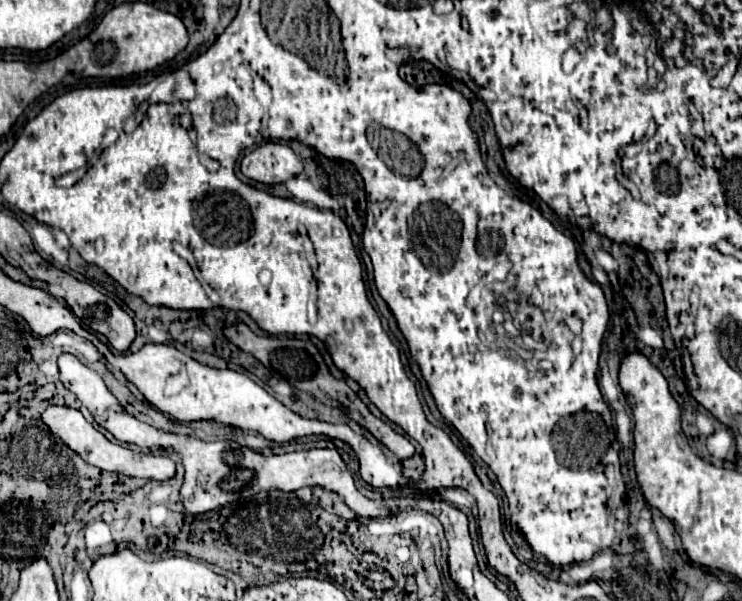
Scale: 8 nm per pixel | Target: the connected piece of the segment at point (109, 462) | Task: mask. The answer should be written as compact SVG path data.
M48 407L42 413L42 421L50 427L50 431L60 437L72 451L76 451L86 463L96 465L104 471L116 471L122 475L130 475L130 477L144 477L144 479L156 479L156 481L166 481L172 479L176 473L176 465L172 459L168 457L156 457L156 455L146 455L146 453L138 453L138 451L130 451L128 447L122 447L118 443L108 441L98 429L94 429L84 415L78 409L70 409L70 407Z

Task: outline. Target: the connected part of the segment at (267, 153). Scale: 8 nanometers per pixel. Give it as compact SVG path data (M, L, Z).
M266 143L244 155L240 169L246 177L274 185L274 183L284 183L290 177L296 177L302 173L302 159L282 143Z

